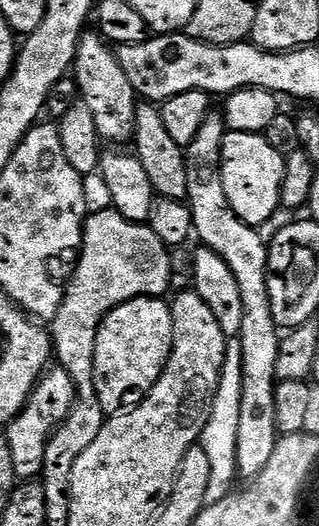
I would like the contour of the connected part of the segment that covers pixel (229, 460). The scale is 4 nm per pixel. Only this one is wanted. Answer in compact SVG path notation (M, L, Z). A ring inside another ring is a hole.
M232 339L228 342L226 359L222 379L218 383L218 395L214 395L214 407L210 411L210 419L202 431L198 444L204 448L207 457L210 459L210 484L206 490L206 505L222 503L229 493L233 492L235 481L238 481L236 468L238 467L238 414L242 408L242 347L239 340Z

